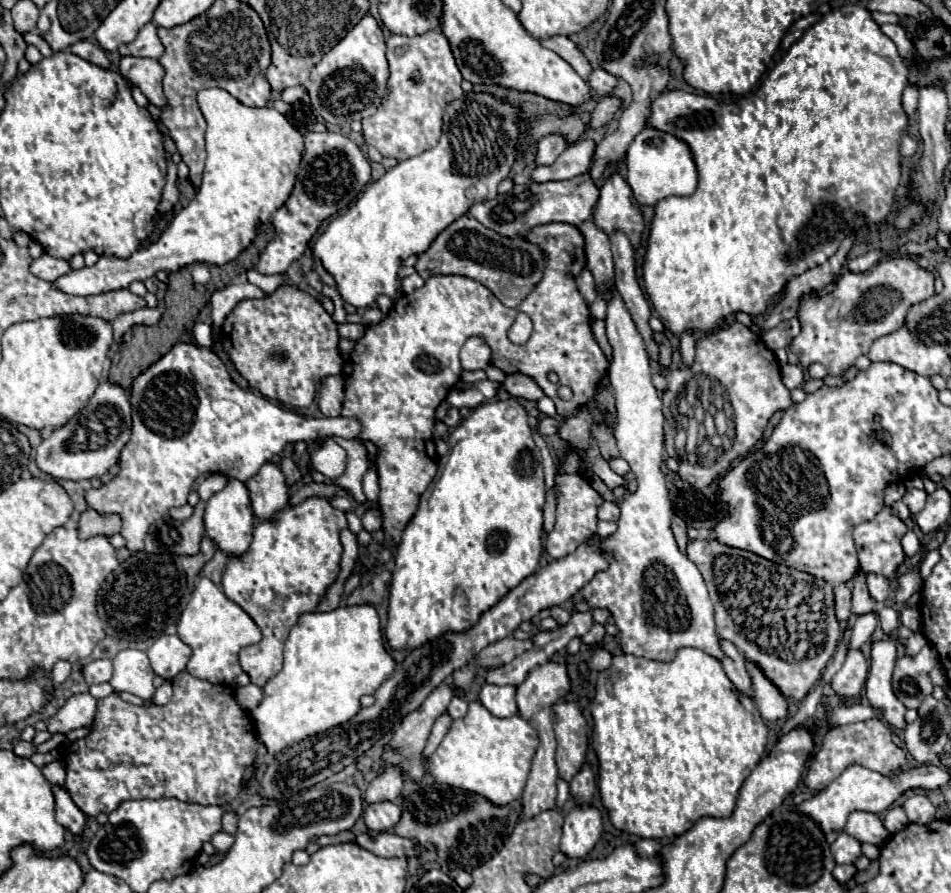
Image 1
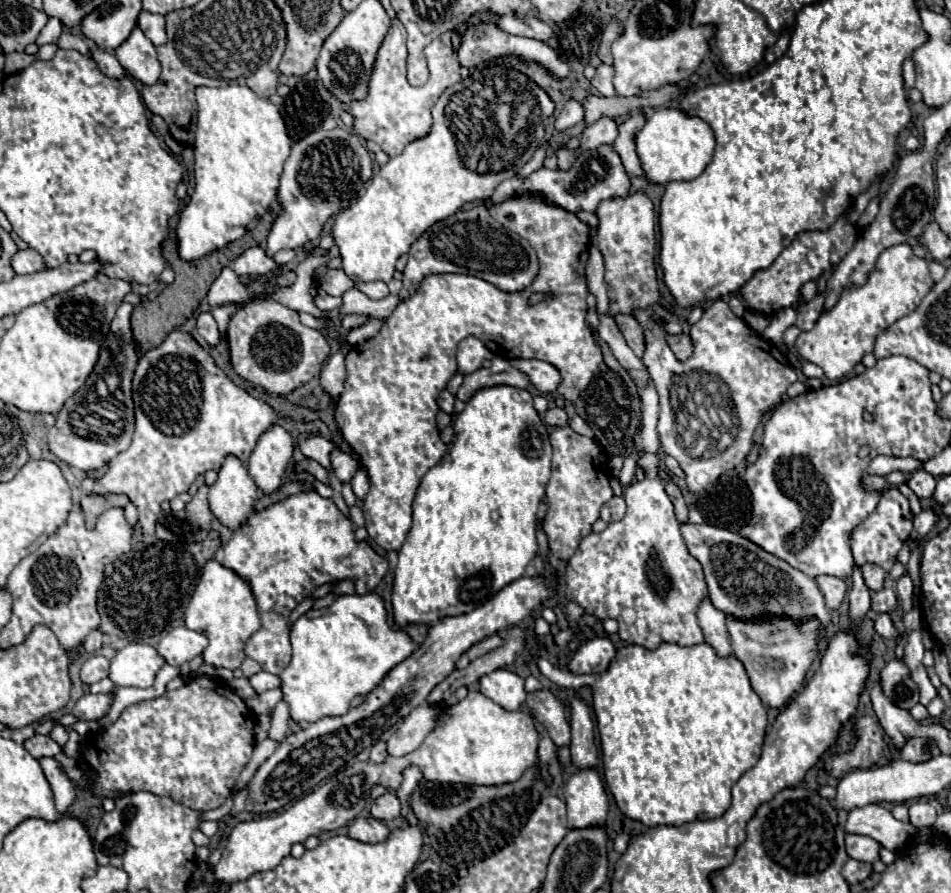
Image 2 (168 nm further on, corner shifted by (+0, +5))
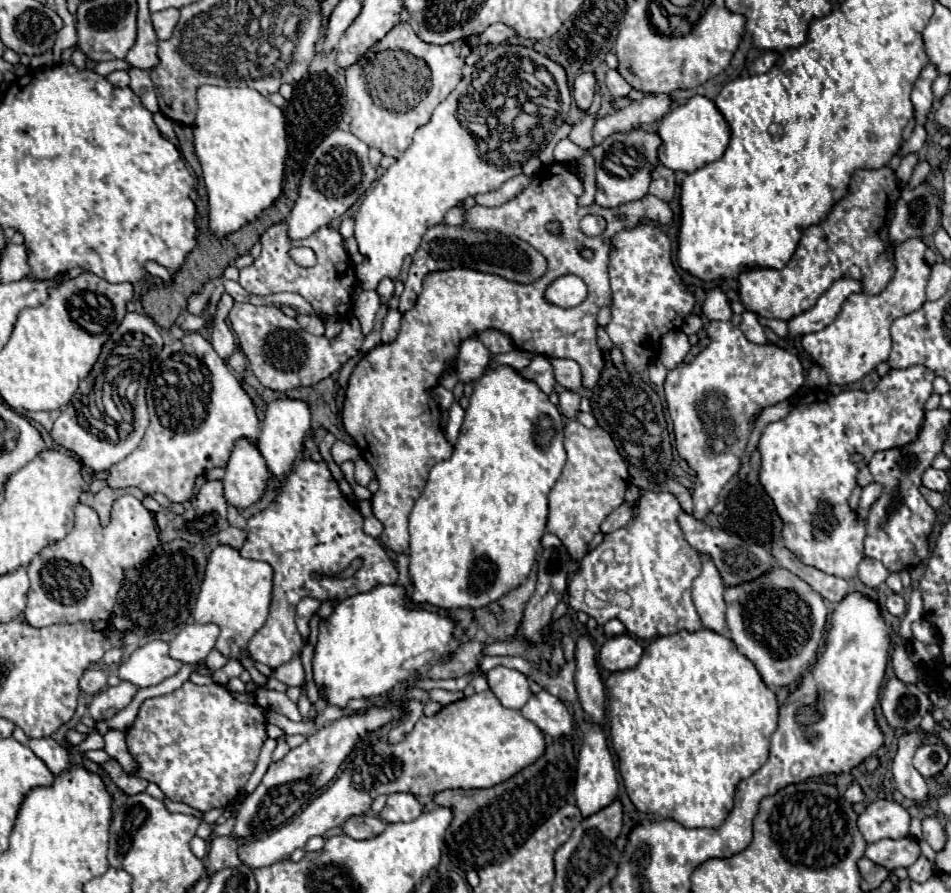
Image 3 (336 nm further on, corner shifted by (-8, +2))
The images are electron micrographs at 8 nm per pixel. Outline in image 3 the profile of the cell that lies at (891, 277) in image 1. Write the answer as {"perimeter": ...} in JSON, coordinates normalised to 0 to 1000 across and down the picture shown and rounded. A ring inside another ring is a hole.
{"perimeter":[[[952,269],[952,273],[945,273],[941,278],[943,305],[926,329],[895,329],[884,343],[880,356],[870,367],[844,376],[842,383],[846,394],[851,394],[853,401],[870,417],[874,430],[891,432],[895,428],[901,428],[935,401],[937,361],[945,354],[962,349],[973,338],[973,320],[979,307],[979,300],[971,289],[973,280],[975,275],[971,273],[971,269]]]}

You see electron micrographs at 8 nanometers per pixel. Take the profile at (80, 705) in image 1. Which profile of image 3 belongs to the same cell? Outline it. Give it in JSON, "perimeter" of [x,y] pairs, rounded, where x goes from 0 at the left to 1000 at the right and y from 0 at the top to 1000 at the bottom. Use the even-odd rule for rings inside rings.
{"perimeter":[[[125,764],[123,768],[115,768],[113,773],[104,775],[98,779],[96,791],[94,791],[94,800],[104,809],[104,806],[115,806],[119,804],[125,795],[129,795],[131,791],[136,791],[136,786],[140,784],[140,779],[144,777],[144,768],[136,766],[136,764]]]}

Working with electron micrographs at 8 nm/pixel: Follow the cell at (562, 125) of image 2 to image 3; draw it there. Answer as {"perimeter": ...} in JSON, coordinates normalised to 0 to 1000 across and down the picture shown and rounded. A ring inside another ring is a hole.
{"perimeter":[[[613,81],[603,92],[603,110],[611,123],[619,123],[626,108],[626,81]]]}

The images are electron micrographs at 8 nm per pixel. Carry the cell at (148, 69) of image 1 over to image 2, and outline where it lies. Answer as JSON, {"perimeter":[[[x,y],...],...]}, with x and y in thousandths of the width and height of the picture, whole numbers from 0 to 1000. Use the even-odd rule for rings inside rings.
{"perimeter":[[[146,30],[140,32],[136,44],[121,55],[123,68],[129,73],[131,82],[150,95],[163,95],[169,82],[169,71],[161,48],[150,39]]]}

